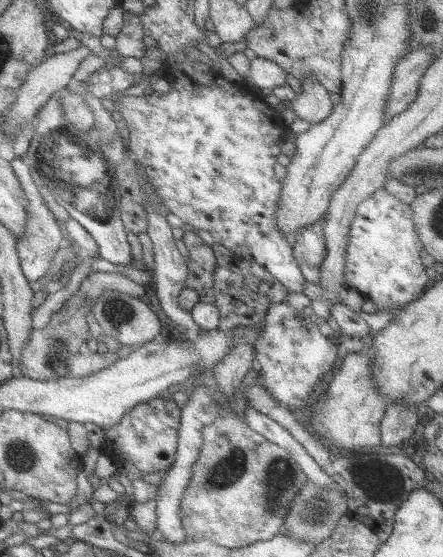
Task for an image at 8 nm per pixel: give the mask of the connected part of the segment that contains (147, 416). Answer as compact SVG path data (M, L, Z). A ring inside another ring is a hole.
M161 396L134 406L115 426L101 428L101 454L107 456L118 469L123 464L133 464L141 473L166 470L173 462L176 450L179 409L180 406L173 400L168 401Z

